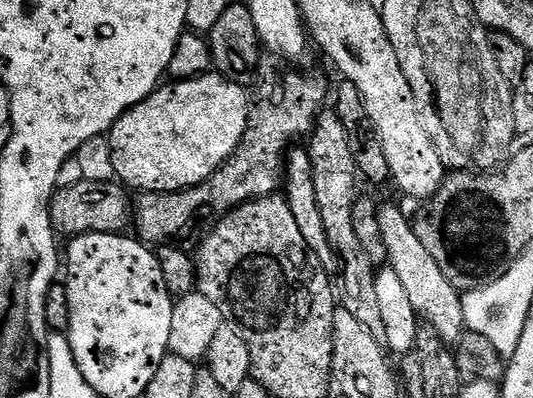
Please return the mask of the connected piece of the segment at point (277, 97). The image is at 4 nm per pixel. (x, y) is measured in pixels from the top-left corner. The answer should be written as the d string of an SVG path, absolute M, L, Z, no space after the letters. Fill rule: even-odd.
M269 52L262 57L252 87L254 90L251 90L249 123L243 132L243 140L239 140L233 155L210 178L197 186L173 190L169 194L141 192L136 195L135 226L137 222L136 233L140 241L196 251L230 210L256 198L271 197L282 189L286 153L298 140L312 134L315 119L326 105L325 93L329 90L327 79L304 74L293 66L296 65L291 64L290 59L277 53Z

